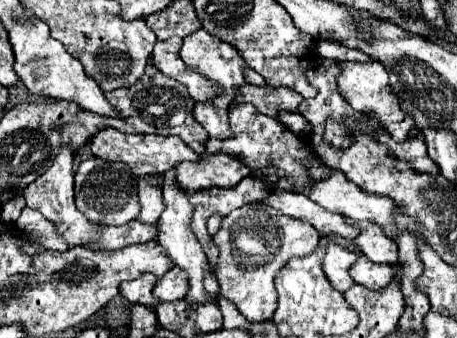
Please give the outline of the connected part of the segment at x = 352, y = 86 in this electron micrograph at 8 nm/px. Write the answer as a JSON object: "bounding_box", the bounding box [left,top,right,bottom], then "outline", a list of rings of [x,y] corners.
{"bounding_box":[337,60,415,140],"outline":[[[345,60],[345,62],[341,62],[341,72],[337,74],[337,88],[339,88],[339,94],[357,112],[373,114],[377,118],[377,122],[395,140],[407,140],[407,132],[411,128],[415,128],[415,122],[407,114],[401,112],[399,100],[395,100],[395,96],[389,96],[391,92],[387,92],[387,70],[377,60],[369,60],[369,62],[351,62],[351,60]]]}

